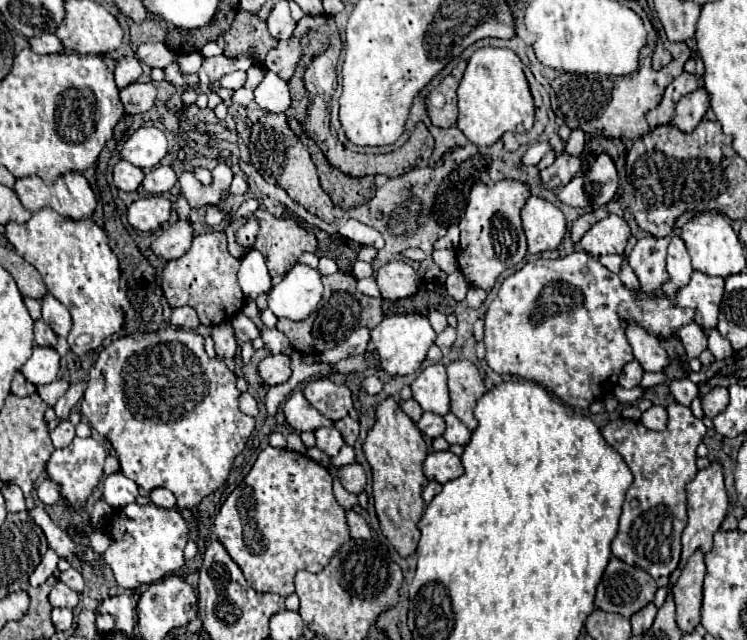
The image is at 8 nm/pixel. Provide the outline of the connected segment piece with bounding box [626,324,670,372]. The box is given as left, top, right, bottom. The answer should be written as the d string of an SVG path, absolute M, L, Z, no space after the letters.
M630 324L626 336L630 346L634 348L634 358L642 364L646 372L662 372L670 364L670 358L660 340L650 336L644 328L638 328L638 324Z

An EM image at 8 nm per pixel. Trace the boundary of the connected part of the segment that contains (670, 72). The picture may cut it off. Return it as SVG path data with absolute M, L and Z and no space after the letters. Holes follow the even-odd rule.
M672 42L670 44L672 62L664 66L662 70L654 72L650 62L650 50L644 48L640 54L640 66L638 72L632 72L628 76L612 78L604 74L560 74L552 82L550 102L556 116L570 122L574 128L592 134L592 136L606 136L606 138L638 138L648 134L648 122L646 114L660 104L664 88L684 72L684 62L690 58L690 50L684 42ZM604 90L608 92L608 104L604 108Z

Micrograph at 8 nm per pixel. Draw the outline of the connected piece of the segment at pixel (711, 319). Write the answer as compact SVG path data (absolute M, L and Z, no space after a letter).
M694 272L692 280L682 292L678 292L678 306L694 308L696 324L702 328L714 328L718 324L718 308L724 294L724 278Z

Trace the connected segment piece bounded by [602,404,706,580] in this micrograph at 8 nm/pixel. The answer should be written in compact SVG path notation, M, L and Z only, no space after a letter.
M680 404L668 406L668 426L662 432L648 430L642 422L628 420L628 418L616 418L616 420L608 422L602 430L604 440L624 458L624 462L628 464L628 468L634 474L634 482L628 488L626 500L622 506L618 534L612 542L612 554L616 558L620 558L622 562L648 572L650 576L654 576L654 580L658 580L660 576L670 576L680 562L680 550L682 550L680 536L686 526L686 492L684 492L684 488L698 472L696 446L702 442L704 434L706 434L704 422L700 418L696 418L690 408L680 406Z

